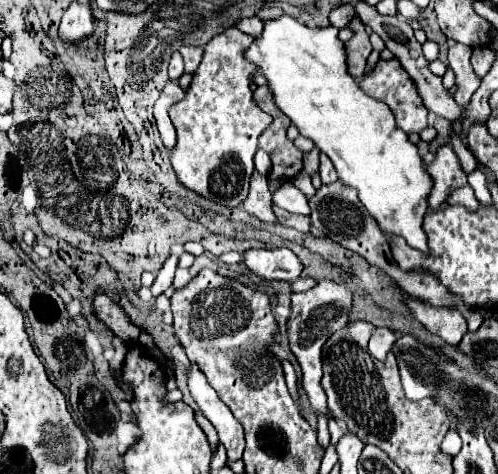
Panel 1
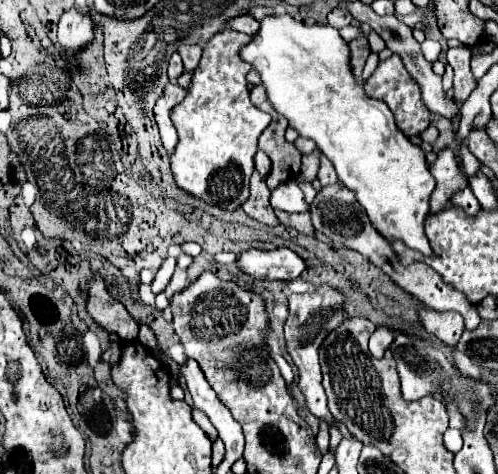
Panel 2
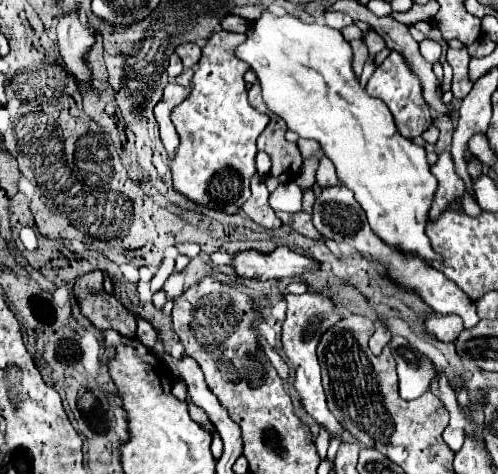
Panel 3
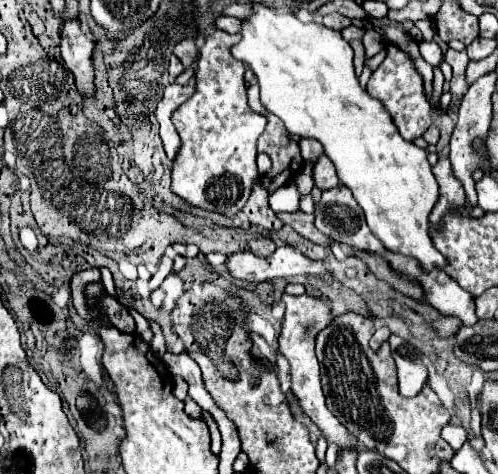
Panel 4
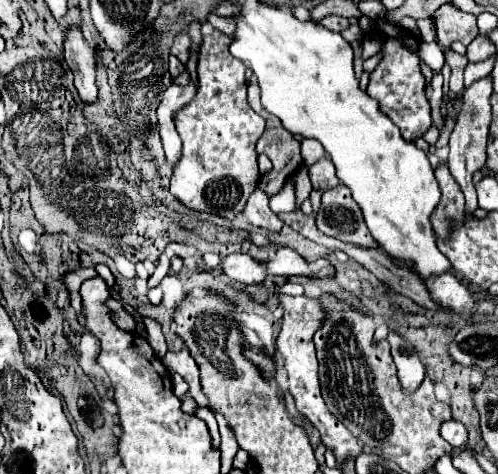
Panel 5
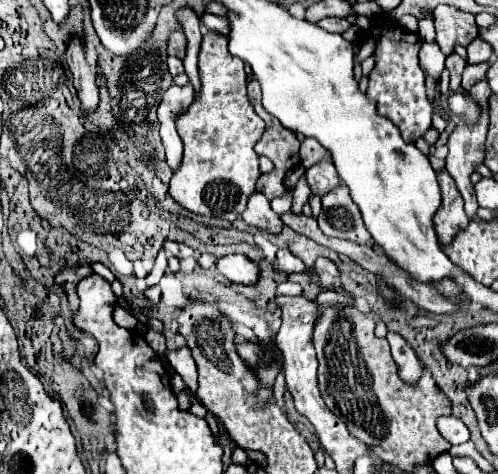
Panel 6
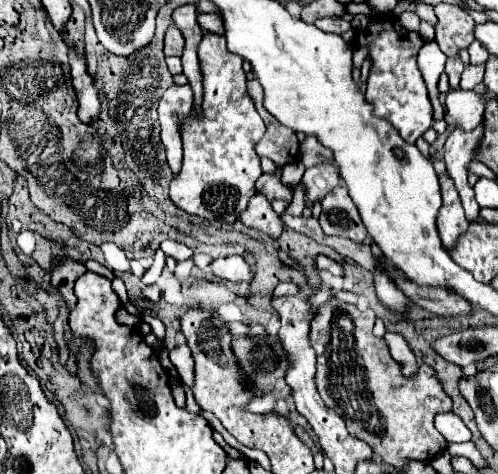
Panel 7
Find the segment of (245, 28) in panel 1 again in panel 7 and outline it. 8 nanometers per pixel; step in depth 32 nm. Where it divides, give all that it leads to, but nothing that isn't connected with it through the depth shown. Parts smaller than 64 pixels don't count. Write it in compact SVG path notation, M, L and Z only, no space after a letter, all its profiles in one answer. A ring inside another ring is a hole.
M198 14L198 20L204 30L214 34L224 34L224 20L218 14Z

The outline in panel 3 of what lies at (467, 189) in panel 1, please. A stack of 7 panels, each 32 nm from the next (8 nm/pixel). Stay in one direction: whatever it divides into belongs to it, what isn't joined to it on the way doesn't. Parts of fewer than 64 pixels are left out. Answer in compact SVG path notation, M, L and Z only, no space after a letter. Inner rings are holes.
M464 192L462 194L464 198L460 200L460 206L462 206L462 210L468 214L468 216L478 216L482 210L480 210L480 206L478 206L478 202L468 194L468 192Z

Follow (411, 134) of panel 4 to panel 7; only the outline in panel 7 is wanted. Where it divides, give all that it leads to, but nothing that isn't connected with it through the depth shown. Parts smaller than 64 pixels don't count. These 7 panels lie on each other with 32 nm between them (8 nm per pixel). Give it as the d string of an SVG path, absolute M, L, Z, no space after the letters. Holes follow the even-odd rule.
M398 28L392 38L380 38L380 48L372 46L372 70L368 76L366 100L374 104L374 114L392 122L406 142L416 142L432 126L432 104L428 98L426 84L416 64L416 54L422 48L422 38L416 32Z

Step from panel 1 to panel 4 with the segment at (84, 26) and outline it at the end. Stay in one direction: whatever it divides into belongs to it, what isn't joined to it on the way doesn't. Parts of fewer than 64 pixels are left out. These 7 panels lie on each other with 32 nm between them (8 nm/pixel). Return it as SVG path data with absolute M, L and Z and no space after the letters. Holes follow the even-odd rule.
M78 18L72 20L64 20L60 24L60 52L62 52L62 60L66 64L66 68L74 74L76 78L76 86L80 90L82 96L92 96L94 94L94 66L92 66L92 48L94 48L94 40L86 36L86 32L82 30L82 24Z

